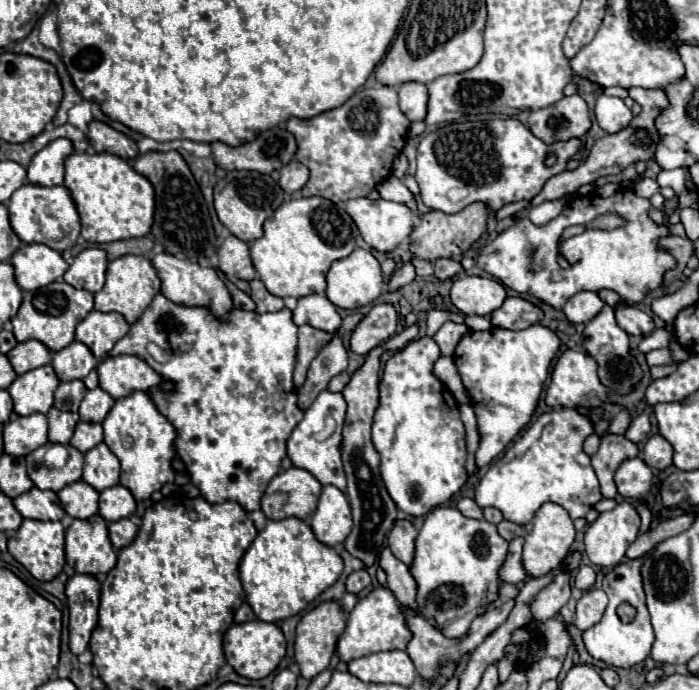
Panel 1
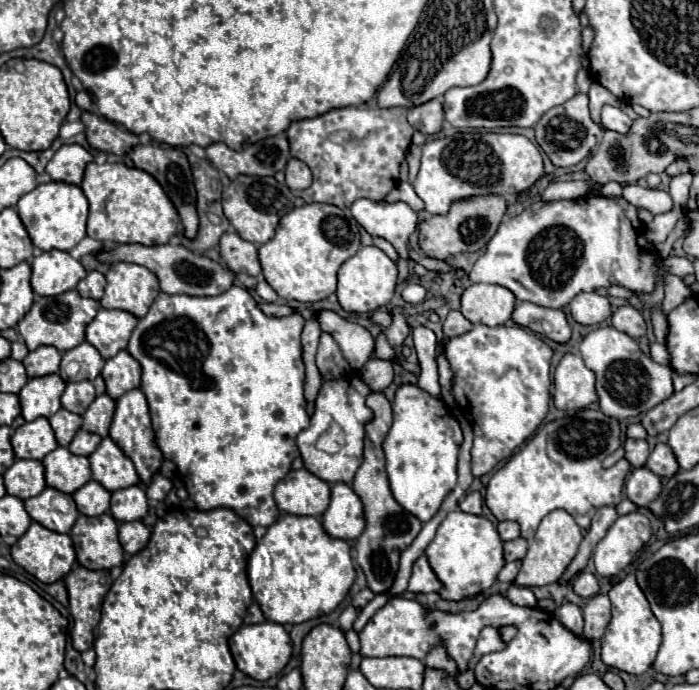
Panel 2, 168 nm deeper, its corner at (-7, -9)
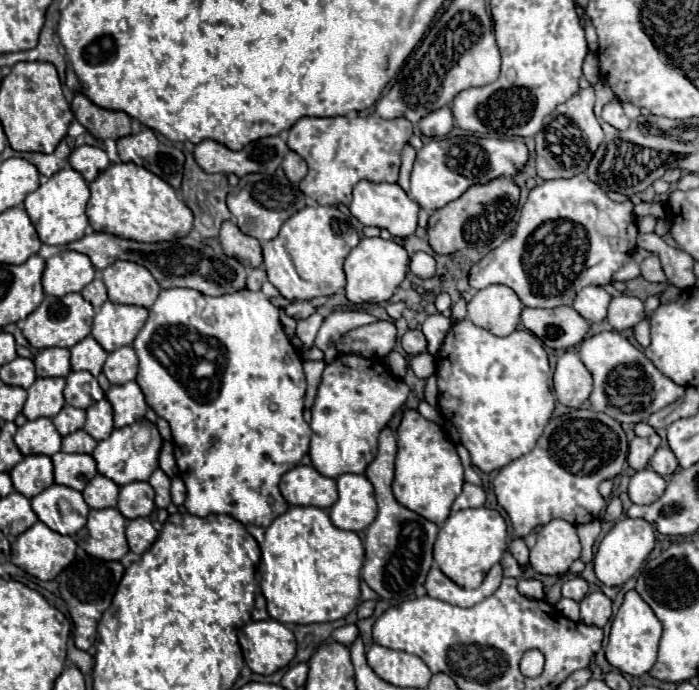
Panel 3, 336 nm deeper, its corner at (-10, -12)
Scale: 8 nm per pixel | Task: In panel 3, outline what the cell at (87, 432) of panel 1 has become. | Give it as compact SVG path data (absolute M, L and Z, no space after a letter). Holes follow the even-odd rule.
M76 430L76 432L72 432L72 434L62 438L62 448L60 450L62 452L84 452L84 454L90 454L96 444L98 442L90 434L86 434L84 430Z

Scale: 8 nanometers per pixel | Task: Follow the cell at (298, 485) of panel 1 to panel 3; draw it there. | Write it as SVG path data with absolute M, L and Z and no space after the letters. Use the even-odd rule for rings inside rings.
M298 464L280 480L280 492L294 506L330 508L338 500L336 480L322 476L314 466Z

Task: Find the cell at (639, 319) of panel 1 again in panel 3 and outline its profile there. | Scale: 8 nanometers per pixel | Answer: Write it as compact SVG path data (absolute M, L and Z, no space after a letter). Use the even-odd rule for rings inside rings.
M620 294L610 300L608 306L608 322L614 330L626 330L634 328L644 318L644 304L640 298L630 294Z

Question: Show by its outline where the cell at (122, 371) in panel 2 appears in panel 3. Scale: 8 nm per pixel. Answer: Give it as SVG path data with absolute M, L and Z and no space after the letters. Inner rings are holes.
M122 346L108 354L108 360L104 364L106 378L110 384L126 384L136 378L138 374L138 356L132 346Z

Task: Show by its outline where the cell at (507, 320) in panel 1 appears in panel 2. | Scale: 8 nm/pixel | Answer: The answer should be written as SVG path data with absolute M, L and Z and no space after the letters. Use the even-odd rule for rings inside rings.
M519 303L511 315L513 323L531 329L537 335L549 337L557 343L565 343L571 337L571 327L567 317L559 309L539 307L535 303Z

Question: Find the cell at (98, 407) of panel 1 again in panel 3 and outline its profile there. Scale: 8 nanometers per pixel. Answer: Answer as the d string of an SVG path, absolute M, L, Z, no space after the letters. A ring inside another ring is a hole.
M100 400L98 404L90 406L86 412L88 412L88 418L86 418L84 430L94 440L104 440L106 436L110 436L110 432L114 430L114 418L112 418L110 402L108 400Z

